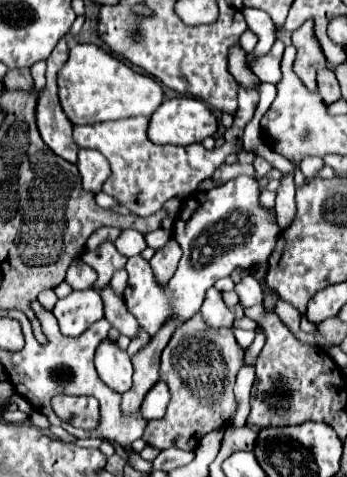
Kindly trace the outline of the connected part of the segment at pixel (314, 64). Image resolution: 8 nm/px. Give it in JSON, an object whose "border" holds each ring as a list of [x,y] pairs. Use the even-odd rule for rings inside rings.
{"border":[[[305,21],[295,33],[293,33],[293,45],[297,47],[297,59],[295,59],[295,73],[301,77],[301,81],[315,91],[315,77],[319,69],[327,69],[329,61],[323,55],[323,49],[313,33],[313,21]]]}

